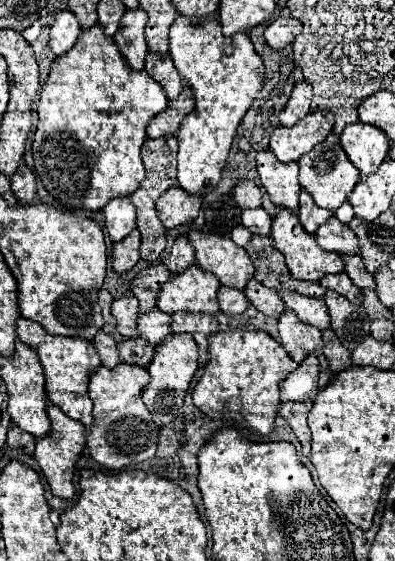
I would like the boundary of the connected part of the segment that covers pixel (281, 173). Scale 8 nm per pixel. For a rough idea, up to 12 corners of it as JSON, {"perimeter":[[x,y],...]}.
{"perimeter":[[256,156],[260,182],[280,208],[298,212],[298,164]]}

